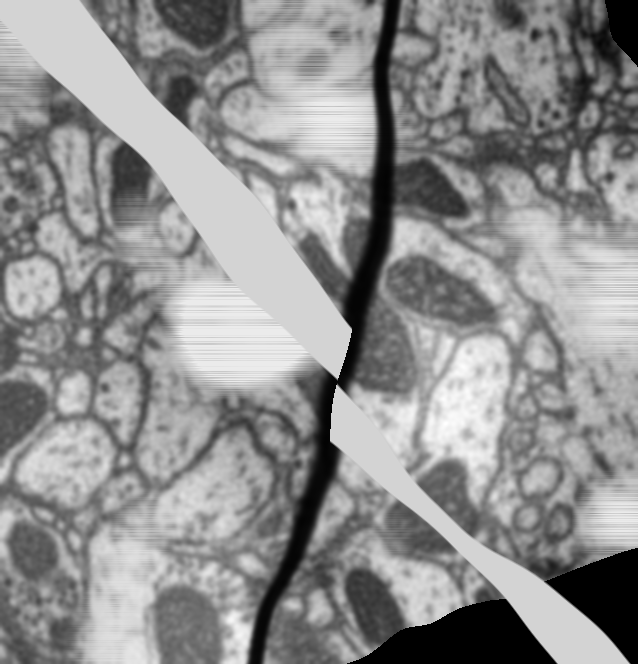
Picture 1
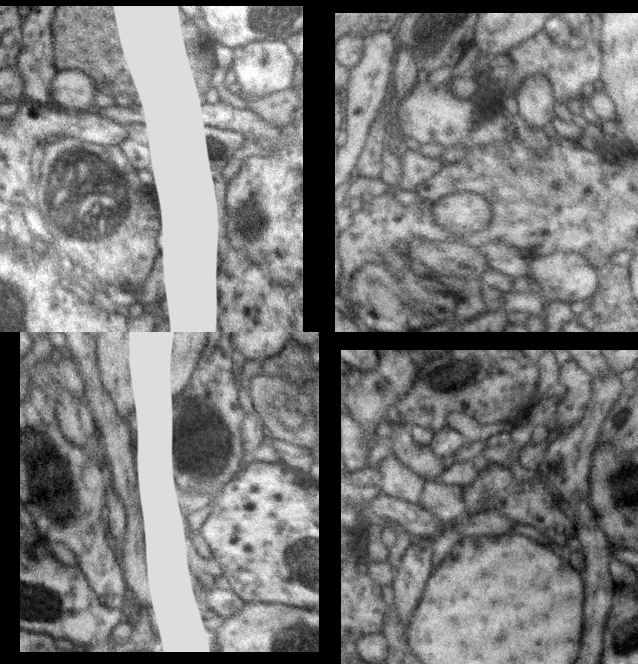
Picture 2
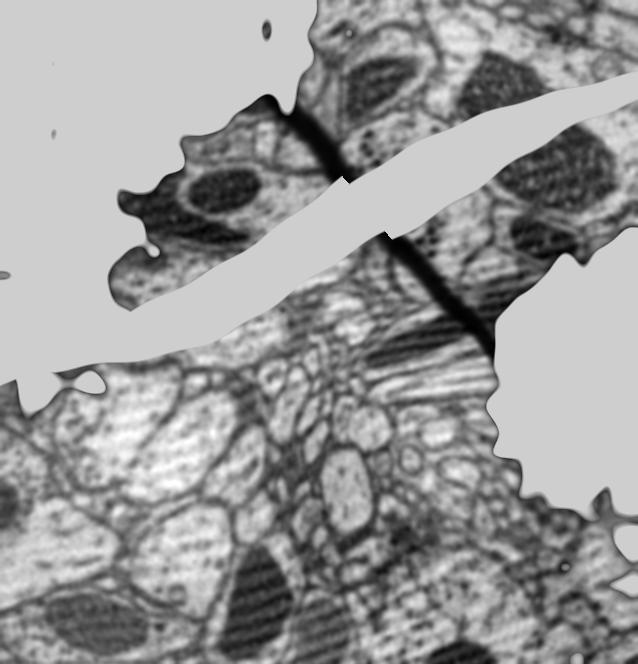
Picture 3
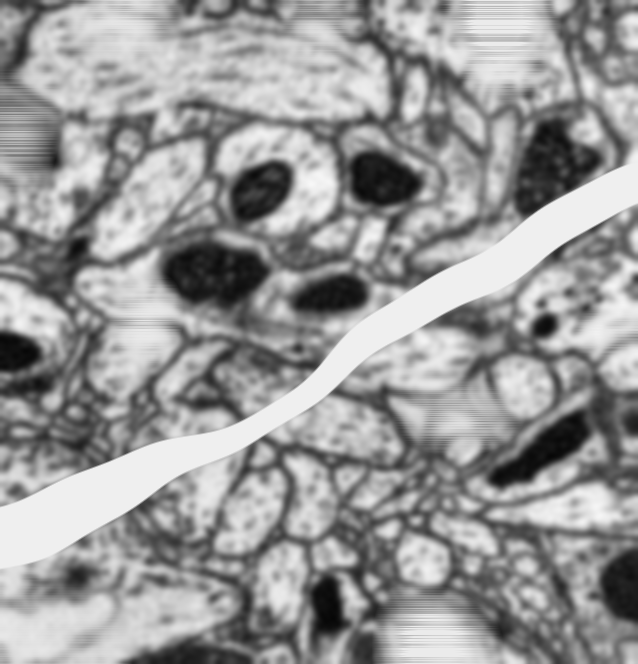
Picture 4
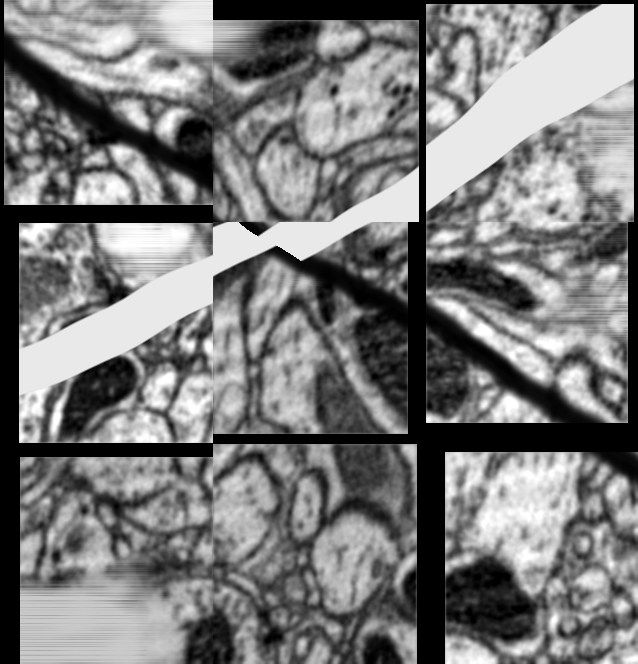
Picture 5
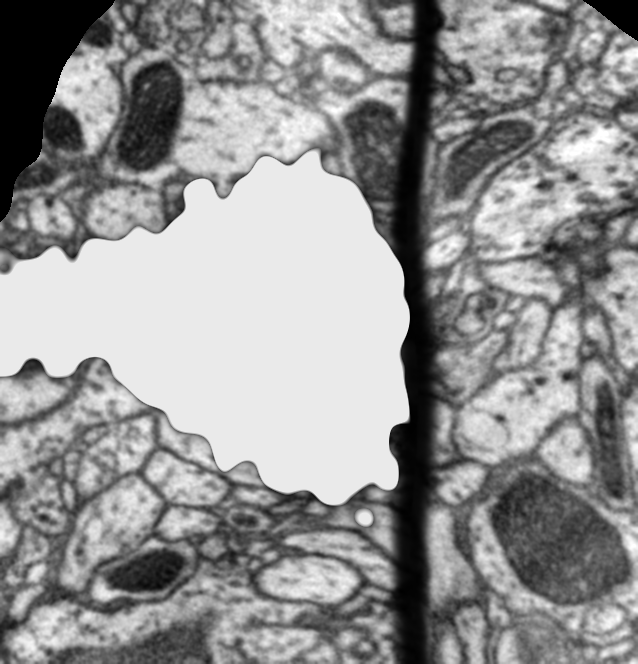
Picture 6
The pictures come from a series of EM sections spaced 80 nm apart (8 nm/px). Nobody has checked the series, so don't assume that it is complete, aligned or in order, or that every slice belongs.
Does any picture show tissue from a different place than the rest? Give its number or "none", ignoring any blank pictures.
2

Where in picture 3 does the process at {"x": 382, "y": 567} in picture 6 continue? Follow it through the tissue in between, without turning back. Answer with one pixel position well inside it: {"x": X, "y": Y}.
{"x": 348, "y": 419}

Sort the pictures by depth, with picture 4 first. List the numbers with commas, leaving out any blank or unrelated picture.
4, 3, 1, 5, 6

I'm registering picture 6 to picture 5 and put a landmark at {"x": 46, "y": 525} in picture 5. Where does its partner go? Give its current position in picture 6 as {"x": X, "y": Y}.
{"x": 37, "y": 541}

